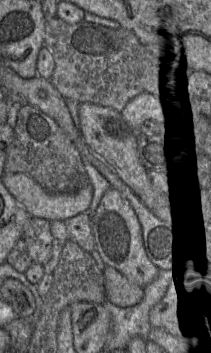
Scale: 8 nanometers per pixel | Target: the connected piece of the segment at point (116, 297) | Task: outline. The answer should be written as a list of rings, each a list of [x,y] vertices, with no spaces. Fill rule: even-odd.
[[[113,267],[103,268],[106,301],[118,307],[131,307],[140,303],[144,290],[133,284],[124,274]]]

